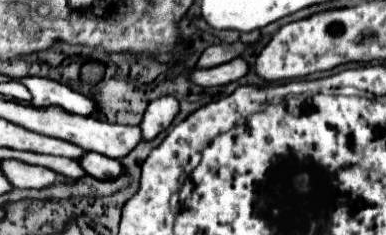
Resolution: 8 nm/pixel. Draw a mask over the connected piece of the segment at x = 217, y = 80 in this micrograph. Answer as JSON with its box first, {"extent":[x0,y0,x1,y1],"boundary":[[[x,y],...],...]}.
{"extent":[189,59,247,87],"boundary":[[[233,59],[233,61],[227,61],[217,67],[209,67],[209,69],[193,67],[189,71],[189,81],[195,85],[201,85],[201,87],[215,87],[215,85],[225,85],[225,83],[237,81],[245,73],[247,73],[247,63],[243,59]]]}

